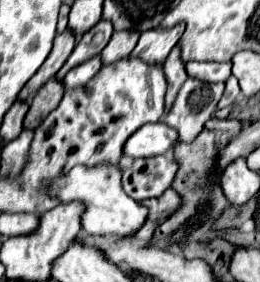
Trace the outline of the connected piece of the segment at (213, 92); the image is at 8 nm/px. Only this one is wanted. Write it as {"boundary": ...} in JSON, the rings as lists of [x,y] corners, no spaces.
{"boundary":[[[188,79],[172,109],[166,115],[166,125],[178,131],[178,143],[190,143],[204,127],[204,123],[216,111],[224,83],[202,83],[198,79]]]}

